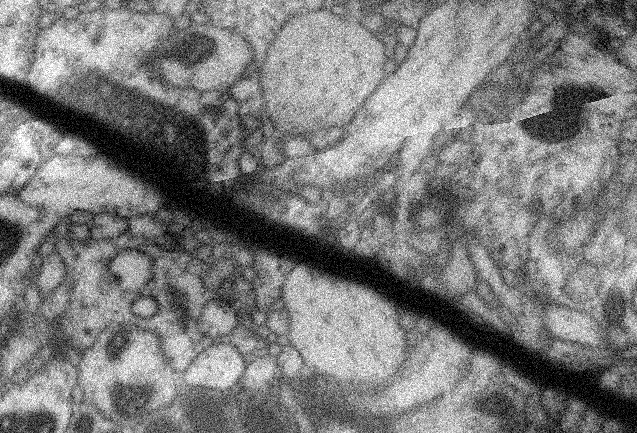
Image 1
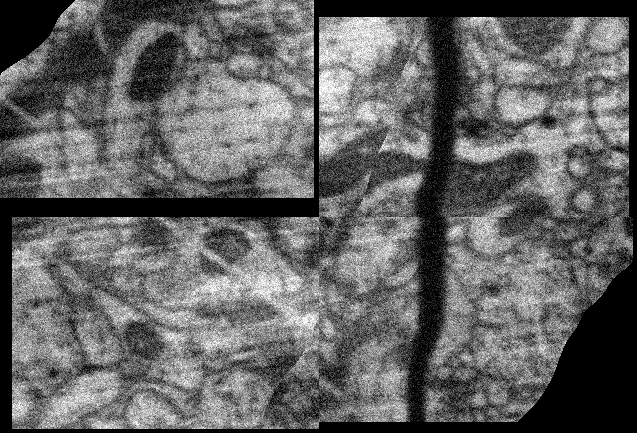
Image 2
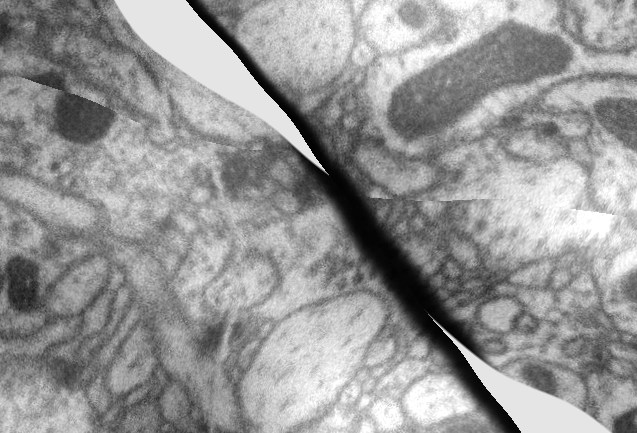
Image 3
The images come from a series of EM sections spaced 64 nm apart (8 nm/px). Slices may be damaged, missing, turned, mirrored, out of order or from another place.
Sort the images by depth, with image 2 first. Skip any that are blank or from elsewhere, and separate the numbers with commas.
2, 1, 3

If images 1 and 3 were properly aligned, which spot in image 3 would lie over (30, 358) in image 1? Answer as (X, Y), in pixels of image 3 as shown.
(634, 368)

